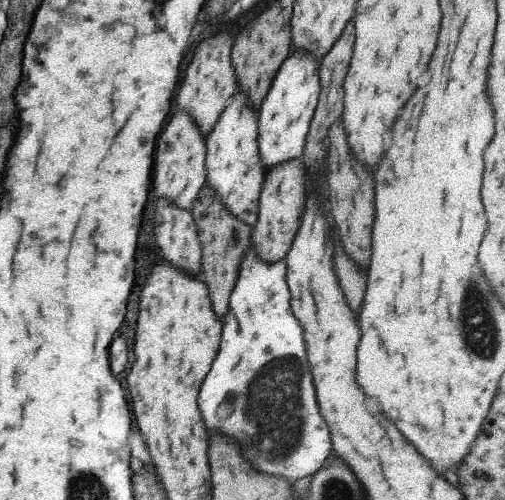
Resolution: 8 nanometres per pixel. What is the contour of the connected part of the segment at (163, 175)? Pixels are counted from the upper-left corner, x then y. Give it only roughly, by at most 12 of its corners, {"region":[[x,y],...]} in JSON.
{"region":[[183,110],[165,123],[151,194],[190,211],[206,183],[204,139]]}

